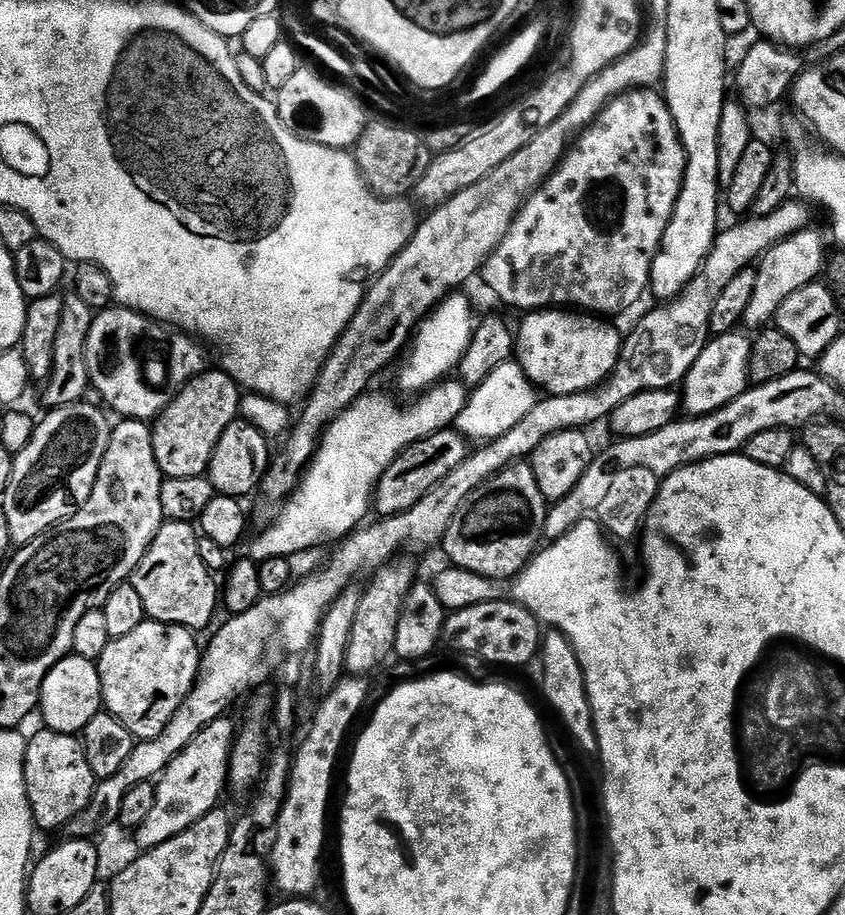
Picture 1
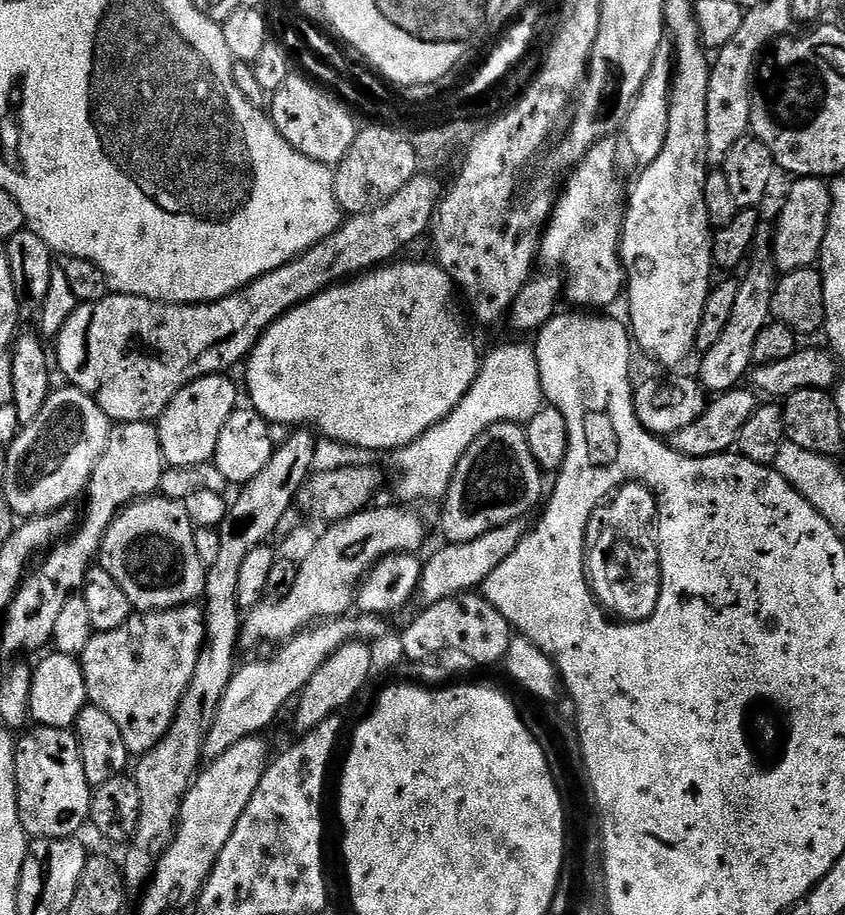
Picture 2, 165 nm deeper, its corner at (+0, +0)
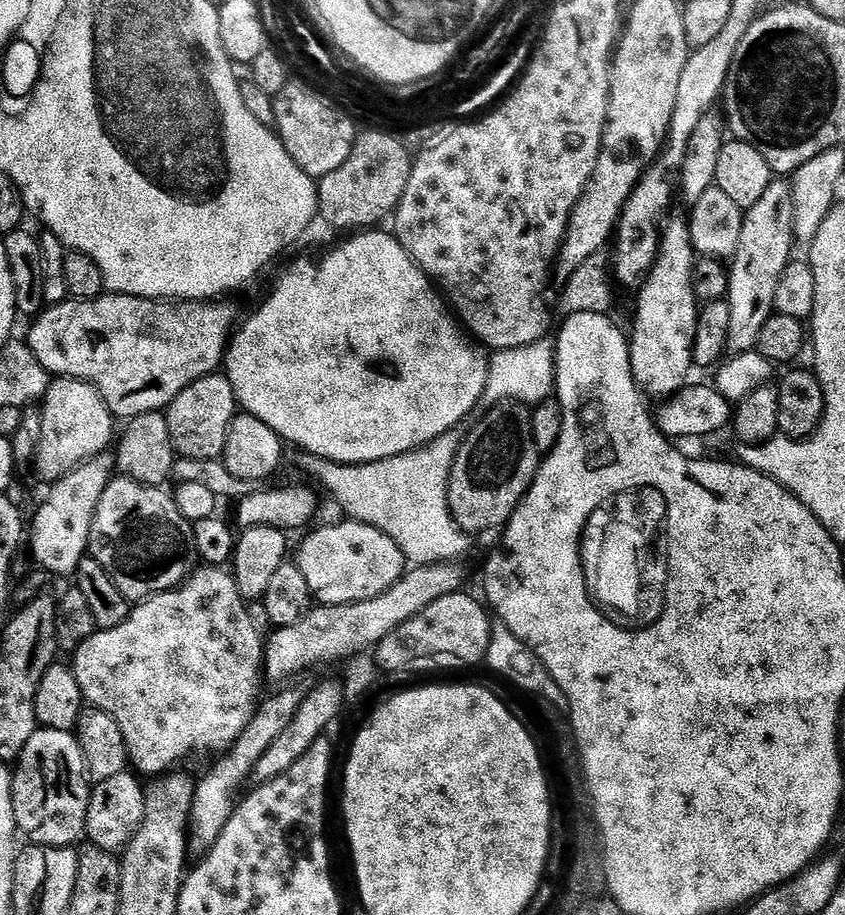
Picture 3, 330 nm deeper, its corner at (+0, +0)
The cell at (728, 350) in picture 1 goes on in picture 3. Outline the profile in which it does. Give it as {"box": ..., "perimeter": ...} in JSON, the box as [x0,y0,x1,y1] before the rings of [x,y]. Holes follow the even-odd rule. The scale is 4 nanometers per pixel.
{"box":[727,179,794,352],"perimeter":[[[773,179],[772,185],[754,202],[752,208],[744,213],[742,222],[742,238],[738,238],[738,250],[732,255],[730,271],[728,272],[727,301],[730,306],[730,334],[728,335],[728,352],[751,352],[758,342],[758,334],[762,334],[762,326],[774,315],[774,290],[778,290],[778,278],[782,278],[782,270],[793,259],[792,244],[794,237],[794,198],[792,197],[792,185],[787,179]]]}

